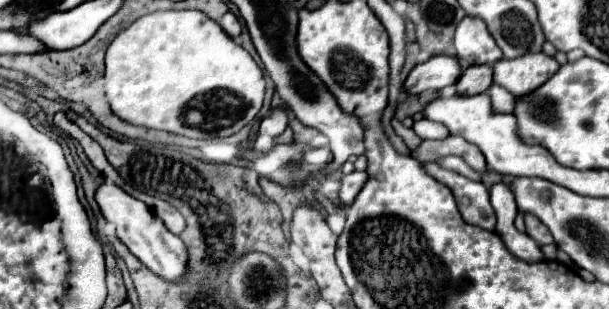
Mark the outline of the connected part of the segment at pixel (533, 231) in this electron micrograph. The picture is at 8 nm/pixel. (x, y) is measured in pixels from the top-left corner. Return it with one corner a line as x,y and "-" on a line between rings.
524,214
524,216
526,216
524,218
526,220
526,232
528,232
530,238
534,238
540,246
544,246
544,244
554,244
556,246
552,234
548,234
548,228
538,218
532,218
532,214

